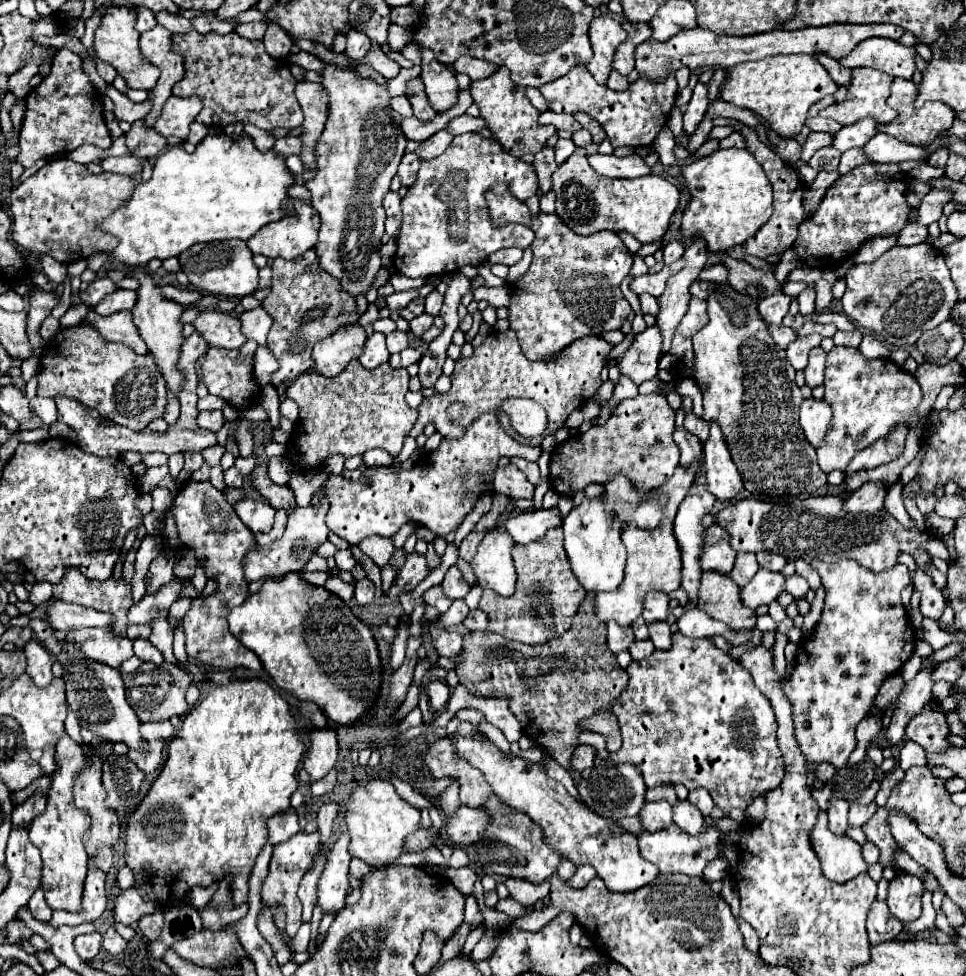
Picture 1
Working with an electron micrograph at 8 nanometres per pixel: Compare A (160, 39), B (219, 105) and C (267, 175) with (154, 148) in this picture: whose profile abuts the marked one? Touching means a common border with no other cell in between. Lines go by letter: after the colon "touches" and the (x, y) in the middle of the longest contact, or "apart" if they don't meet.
A: touches (147, 125)
B: apart
C: touches (161, 153)

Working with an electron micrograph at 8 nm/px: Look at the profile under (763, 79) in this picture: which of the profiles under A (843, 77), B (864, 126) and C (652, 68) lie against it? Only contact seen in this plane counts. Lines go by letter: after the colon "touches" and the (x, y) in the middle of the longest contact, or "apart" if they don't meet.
A: touches (826, 70)
B: apart
C: touches (771, 55)

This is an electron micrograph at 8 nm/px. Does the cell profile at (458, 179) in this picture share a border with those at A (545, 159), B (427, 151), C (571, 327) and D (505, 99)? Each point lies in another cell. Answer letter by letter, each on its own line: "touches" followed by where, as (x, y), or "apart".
A: touches (536, 175)
B: touches (440, 154)
C: touches (508, 222)
D: touches (504, 150)

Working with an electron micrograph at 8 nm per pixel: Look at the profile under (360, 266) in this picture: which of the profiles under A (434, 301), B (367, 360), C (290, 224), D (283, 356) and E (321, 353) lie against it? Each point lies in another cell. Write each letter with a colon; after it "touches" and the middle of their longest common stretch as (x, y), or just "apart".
A: apart
B: apart
C: touches (319, 225)
D: touches (331, 274)
E: apart

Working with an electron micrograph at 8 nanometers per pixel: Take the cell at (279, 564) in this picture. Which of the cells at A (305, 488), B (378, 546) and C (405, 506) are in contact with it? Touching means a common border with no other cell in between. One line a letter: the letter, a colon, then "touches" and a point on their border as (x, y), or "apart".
A: touches (304, 507)
B: apart
C: touches (327, 509)

